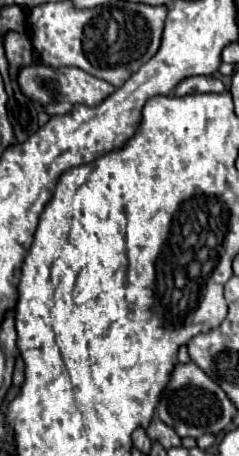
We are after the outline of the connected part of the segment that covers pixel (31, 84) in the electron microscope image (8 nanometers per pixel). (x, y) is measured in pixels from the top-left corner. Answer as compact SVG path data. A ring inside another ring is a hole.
M32 63L28 67L22 67L18 77L16 77L16 83L20 87L20 91L32 99L34 103L40 103L42 109L48 113L48 115L64 115L66 111L70 111L76 103L82 103L82 105L94 105L94 103L100 103L102 99L106 99L114 87L110 83L106 83L104 79L98 79L78 67L60 67L60 69L54 69L54 67L48 67L44 63Z

